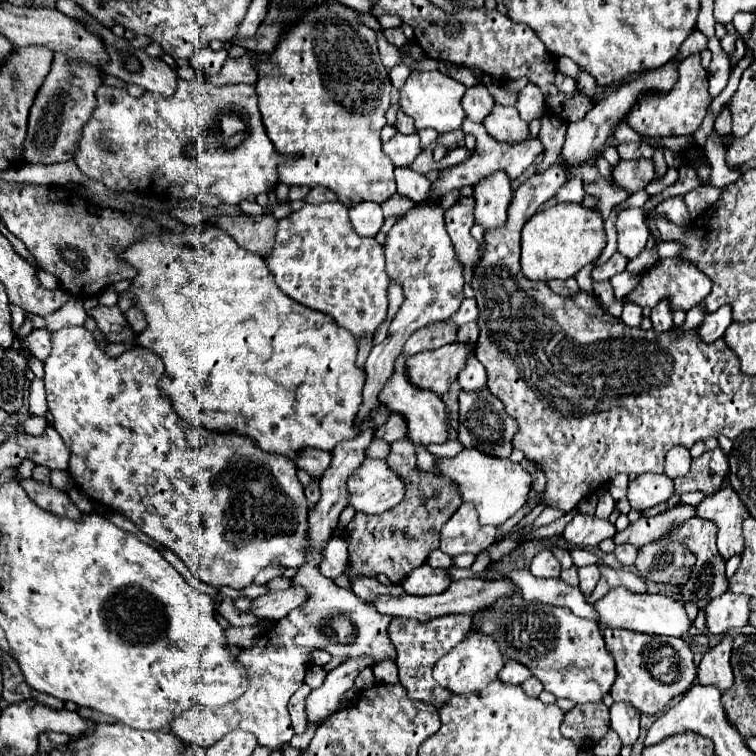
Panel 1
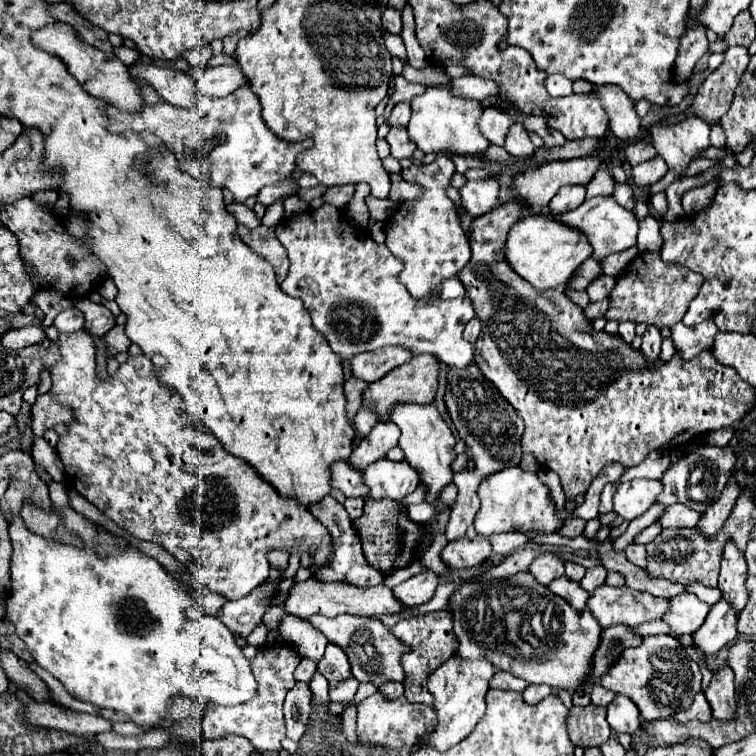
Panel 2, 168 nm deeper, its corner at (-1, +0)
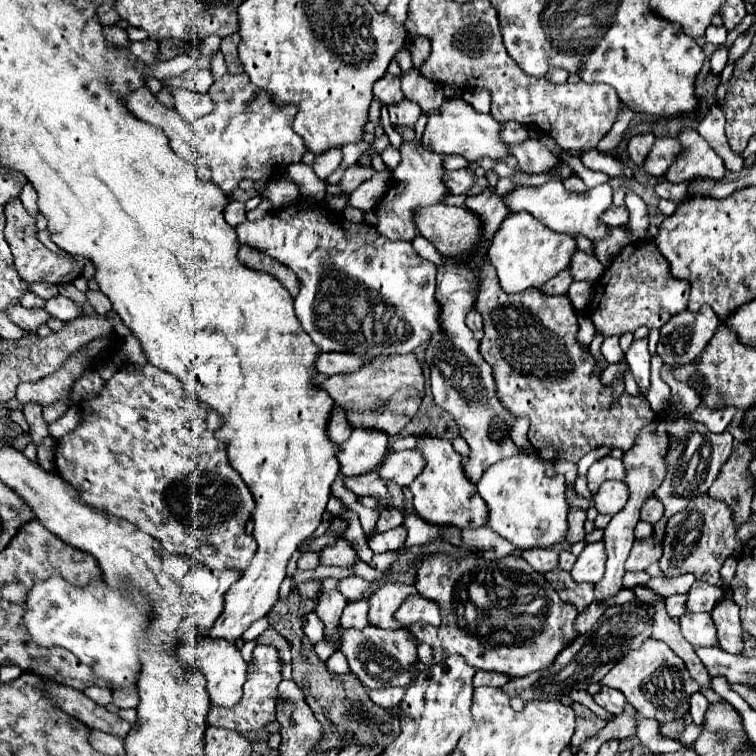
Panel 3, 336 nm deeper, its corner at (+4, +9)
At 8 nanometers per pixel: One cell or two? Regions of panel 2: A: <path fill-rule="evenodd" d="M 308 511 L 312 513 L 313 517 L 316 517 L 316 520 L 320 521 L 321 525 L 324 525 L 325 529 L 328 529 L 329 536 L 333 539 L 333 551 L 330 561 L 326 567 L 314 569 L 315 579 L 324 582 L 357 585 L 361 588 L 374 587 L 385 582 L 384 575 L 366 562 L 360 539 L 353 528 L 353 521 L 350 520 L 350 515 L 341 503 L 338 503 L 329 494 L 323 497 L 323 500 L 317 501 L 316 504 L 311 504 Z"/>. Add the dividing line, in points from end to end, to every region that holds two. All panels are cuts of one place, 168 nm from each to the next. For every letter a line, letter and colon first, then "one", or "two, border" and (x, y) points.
A: one

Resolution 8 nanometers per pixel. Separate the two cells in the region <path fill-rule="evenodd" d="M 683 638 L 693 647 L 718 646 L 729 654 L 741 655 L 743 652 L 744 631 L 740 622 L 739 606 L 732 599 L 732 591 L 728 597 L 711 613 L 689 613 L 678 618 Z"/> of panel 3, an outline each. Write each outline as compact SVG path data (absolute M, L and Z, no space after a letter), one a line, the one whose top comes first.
M728 590L728 597L719 601L710 614L716 628L718 647L729 654L741 655L745 632L741 627L739 606L732 599L732 591Z
M689 613L678 618L683 638L693 647L718 646L716 628L710 613Z

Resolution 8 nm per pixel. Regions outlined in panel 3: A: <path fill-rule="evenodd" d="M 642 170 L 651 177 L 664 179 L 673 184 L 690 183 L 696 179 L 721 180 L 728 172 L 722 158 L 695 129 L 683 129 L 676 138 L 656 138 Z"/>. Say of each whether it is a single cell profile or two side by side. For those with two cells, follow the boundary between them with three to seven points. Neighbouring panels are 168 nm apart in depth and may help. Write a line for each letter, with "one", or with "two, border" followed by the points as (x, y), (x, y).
A: two, border (676, 136), (683, 148), (663, 174), (664, 178)

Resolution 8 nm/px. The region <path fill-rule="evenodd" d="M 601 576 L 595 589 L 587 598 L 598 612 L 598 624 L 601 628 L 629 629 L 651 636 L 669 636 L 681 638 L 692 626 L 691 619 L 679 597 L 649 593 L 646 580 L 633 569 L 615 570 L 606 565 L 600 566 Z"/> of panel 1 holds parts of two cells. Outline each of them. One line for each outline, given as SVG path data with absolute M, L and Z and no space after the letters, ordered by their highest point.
M601 565L600 570L602 577L593 592L586 596L588 604L598 604L598 601L602 600L602 597L606 597L613 588L625 588L631 593L648 593L645 578L640 577L633 569L615 570L609 566Z
M613 588L606 597L594 604L598 612L598 624L601 628L629 629L651 636L669 636L681 638L692 626L691 619L679 597L660 595L658 593L631 593L625 588Z

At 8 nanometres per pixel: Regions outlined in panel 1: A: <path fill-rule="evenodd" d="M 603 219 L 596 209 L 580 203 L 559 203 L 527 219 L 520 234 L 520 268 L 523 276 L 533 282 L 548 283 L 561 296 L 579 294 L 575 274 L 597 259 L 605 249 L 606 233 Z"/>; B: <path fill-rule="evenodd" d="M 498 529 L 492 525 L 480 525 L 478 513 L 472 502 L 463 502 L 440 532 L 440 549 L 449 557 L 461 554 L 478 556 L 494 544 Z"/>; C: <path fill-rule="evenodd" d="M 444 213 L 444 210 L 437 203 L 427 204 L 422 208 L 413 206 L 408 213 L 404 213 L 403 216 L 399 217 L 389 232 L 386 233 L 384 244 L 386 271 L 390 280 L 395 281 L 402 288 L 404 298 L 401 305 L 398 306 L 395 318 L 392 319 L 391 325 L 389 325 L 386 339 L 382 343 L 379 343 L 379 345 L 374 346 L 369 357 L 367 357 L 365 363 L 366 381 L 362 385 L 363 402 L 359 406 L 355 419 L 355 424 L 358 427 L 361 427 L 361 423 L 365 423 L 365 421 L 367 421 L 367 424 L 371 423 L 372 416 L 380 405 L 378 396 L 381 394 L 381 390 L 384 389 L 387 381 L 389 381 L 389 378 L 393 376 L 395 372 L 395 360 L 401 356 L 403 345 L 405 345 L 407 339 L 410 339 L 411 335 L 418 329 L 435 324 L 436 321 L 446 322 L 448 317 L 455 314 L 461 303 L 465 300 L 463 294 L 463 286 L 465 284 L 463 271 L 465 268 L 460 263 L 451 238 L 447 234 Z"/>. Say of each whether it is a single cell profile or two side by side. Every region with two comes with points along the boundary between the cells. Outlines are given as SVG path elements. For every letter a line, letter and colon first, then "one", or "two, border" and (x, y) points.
A: two, border (573, 278), (551, 279), (546, 282)
B: one
C: one

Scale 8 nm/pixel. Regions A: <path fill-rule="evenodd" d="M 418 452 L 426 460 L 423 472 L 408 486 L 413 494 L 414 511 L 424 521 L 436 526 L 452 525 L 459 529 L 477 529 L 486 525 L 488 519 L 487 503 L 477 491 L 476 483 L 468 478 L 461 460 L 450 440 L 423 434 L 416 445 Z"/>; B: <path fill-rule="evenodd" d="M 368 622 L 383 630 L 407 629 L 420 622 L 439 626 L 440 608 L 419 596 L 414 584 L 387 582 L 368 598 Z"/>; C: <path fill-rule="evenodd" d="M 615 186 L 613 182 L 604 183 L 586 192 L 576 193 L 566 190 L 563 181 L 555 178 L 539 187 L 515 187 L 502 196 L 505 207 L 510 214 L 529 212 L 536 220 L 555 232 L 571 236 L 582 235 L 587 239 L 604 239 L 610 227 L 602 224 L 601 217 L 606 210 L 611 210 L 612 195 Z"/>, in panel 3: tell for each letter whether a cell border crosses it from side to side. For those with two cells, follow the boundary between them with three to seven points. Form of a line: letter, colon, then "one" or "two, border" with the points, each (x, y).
A: one
B: two, border (417, 595), (409, 595), (394, 612), (394, 616), (402, 626)
C: one

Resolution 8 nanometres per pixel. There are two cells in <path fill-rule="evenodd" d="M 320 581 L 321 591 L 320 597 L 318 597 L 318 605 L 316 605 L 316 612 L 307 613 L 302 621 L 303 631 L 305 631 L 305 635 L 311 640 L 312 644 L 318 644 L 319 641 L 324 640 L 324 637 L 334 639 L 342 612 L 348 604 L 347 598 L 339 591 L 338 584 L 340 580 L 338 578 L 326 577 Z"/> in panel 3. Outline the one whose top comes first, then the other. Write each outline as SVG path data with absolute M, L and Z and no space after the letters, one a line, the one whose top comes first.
M322 578L320 597L316 605L316 616L322 620L324 625L324 637L334 639L342 612L348 604L347 598L339 591L339 579Z
M316 612L306 614L302 621L302 628L312 644L318 644L319 641L324 640L324 625L316 616Z

